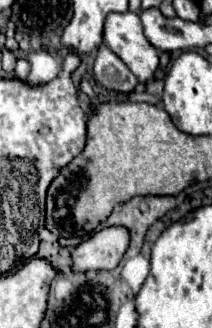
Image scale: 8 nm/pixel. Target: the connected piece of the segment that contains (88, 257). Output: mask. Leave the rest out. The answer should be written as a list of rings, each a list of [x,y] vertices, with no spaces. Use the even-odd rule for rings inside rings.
[[[106,226],[94,232],[86,242],[78,244],[72,252],[74,270],[114,270],[130,246],[128,228]]]

